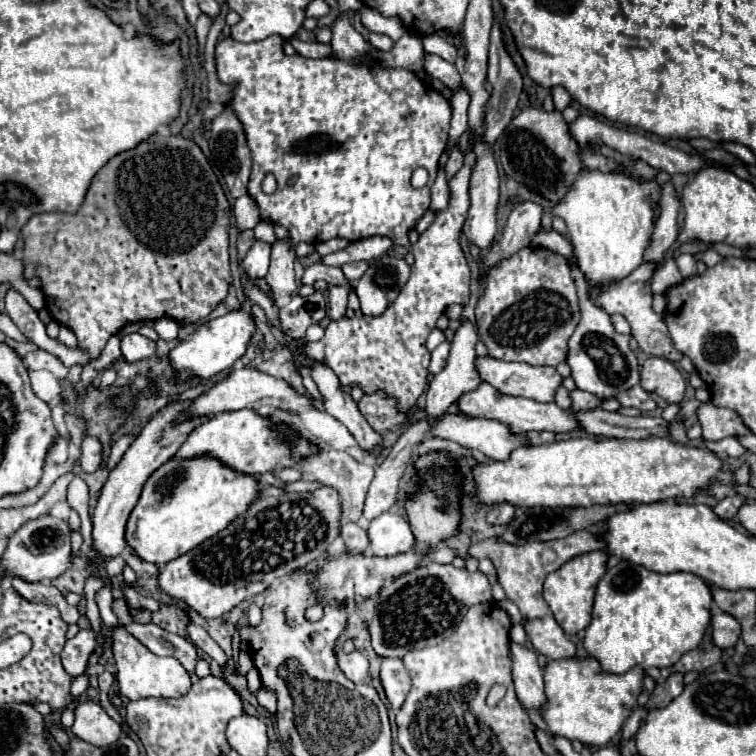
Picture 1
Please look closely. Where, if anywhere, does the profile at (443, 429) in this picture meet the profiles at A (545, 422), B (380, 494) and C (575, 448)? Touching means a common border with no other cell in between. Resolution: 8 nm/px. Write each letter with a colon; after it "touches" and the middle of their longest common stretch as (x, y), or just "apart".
A: touches (494, 420)
B: touches (429, 428)
C: touches (511, 454)

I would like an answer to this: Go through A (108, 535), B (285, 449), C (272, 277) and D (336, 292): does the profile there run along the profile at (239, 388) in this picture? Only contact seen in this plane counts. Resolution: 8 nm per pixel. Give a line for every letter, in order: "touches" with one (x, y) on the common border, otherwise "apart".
A: touches (189, 406)
B: touches (233, 410)
C: apart
D: apart

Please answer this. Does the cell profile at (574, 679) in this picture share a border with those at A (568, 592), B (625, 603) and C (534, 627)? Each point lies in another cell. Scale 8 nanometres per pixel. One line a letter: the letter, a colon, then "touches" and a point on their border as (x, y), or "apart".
A: apart
B: touches (615, 673)
C: touches (562, 658)

